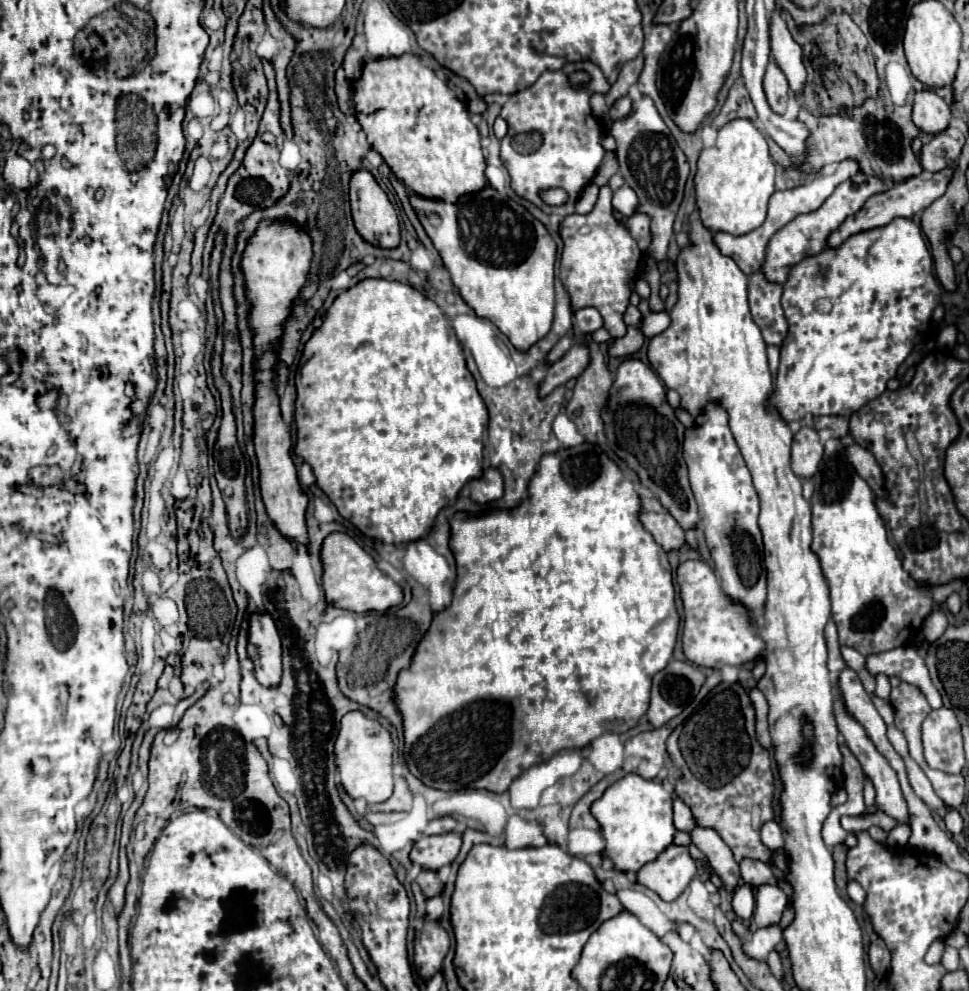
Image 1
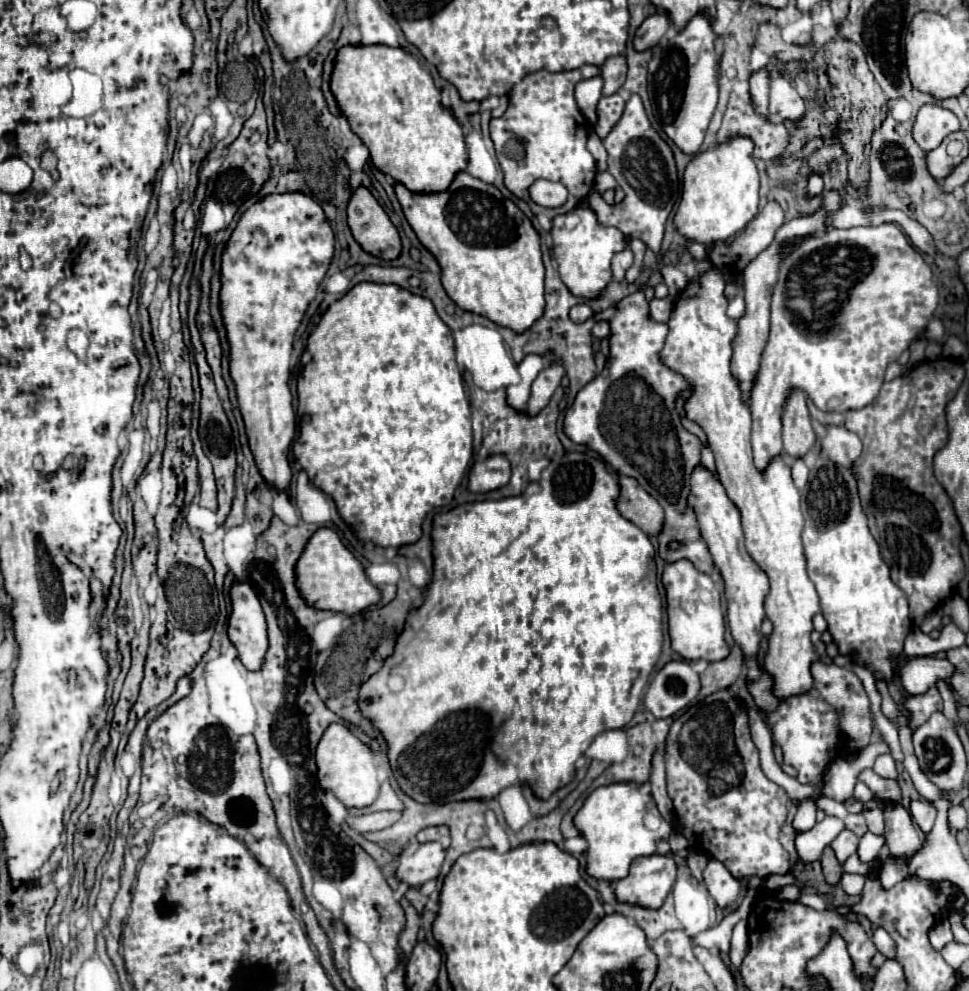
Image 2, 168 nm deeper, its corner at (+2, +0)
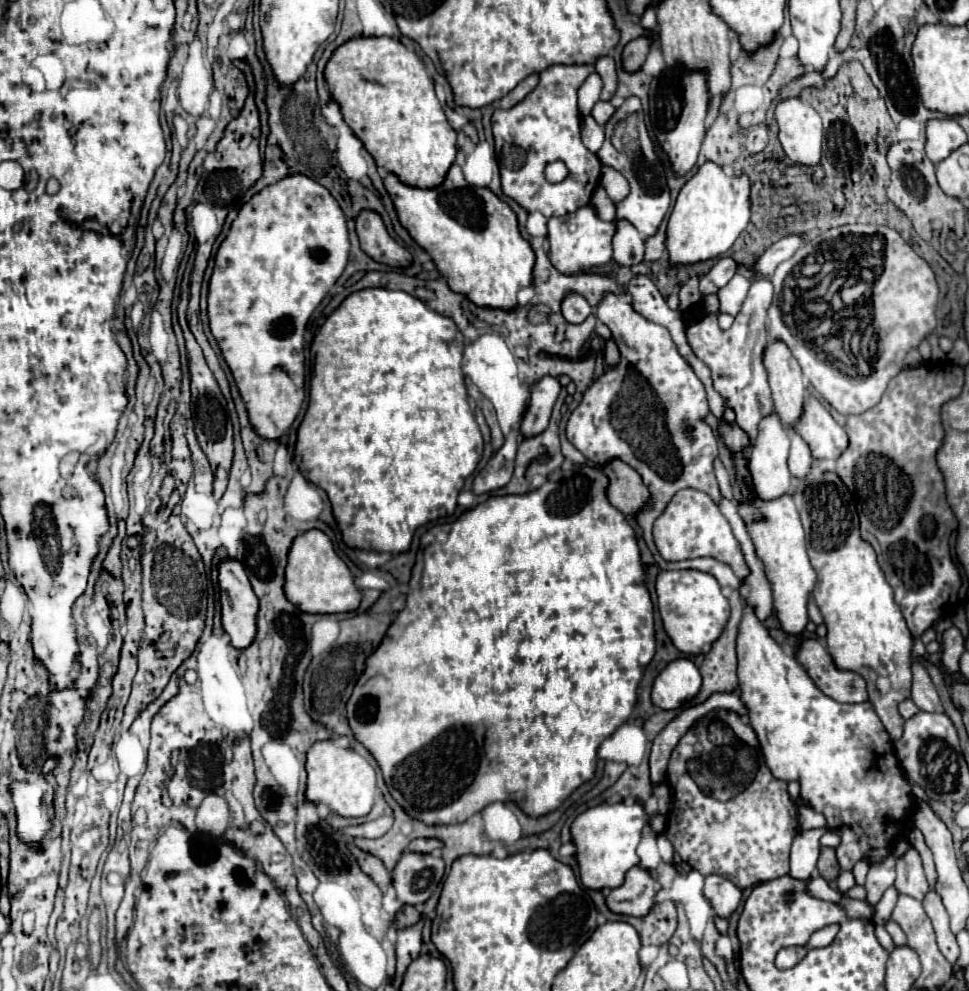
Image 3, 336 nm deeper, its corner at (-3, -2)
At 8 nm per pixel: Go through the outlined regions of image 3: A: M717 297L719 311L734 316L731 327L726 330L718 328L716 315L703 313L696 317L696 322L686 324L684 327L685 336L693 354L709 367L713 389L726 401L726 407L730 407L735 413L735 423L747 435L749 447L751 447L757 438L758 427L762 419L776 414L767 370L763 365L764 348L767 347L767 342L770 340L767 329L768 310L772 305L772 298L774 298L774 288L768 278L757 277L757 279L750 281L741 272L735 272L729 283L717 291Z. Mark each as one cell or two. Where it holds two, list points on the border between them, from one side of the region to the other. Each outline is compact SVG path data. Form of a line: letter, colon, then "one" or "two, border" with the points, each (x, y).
A: two, border (752, 281), (744, 299), (736, 316)

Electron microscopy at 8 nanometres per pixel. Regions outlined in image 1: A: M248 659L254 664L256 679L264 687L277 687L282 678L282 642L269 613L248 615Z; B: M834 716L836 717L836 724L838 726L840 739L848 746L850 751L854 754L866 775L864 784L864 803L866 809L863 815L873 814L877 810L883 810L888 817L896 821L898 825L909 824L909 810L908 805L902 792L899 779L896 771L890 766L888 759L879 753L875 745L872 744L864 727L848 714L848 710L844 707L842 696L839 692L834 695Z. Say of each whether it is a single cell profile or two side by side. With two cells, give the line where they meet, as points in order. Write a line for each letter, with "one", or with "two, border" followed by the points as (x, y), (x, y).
A: one
B: two, border (866, 776), (874, 789), (876, 808)

